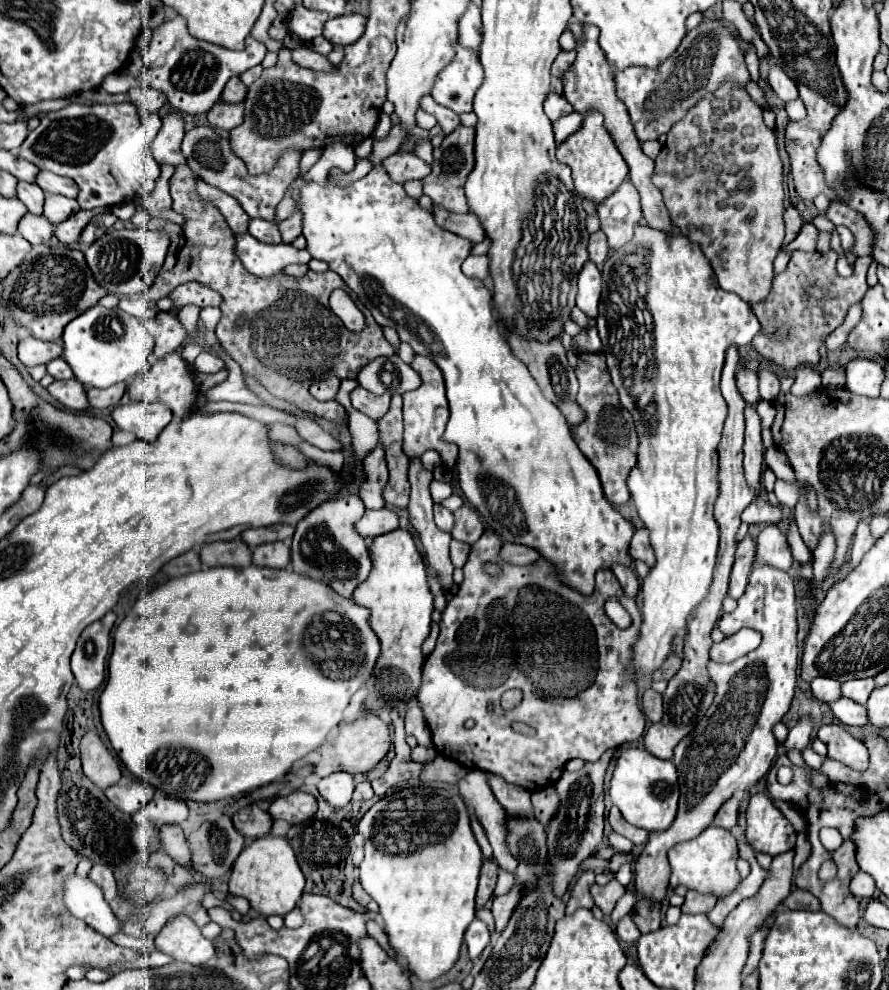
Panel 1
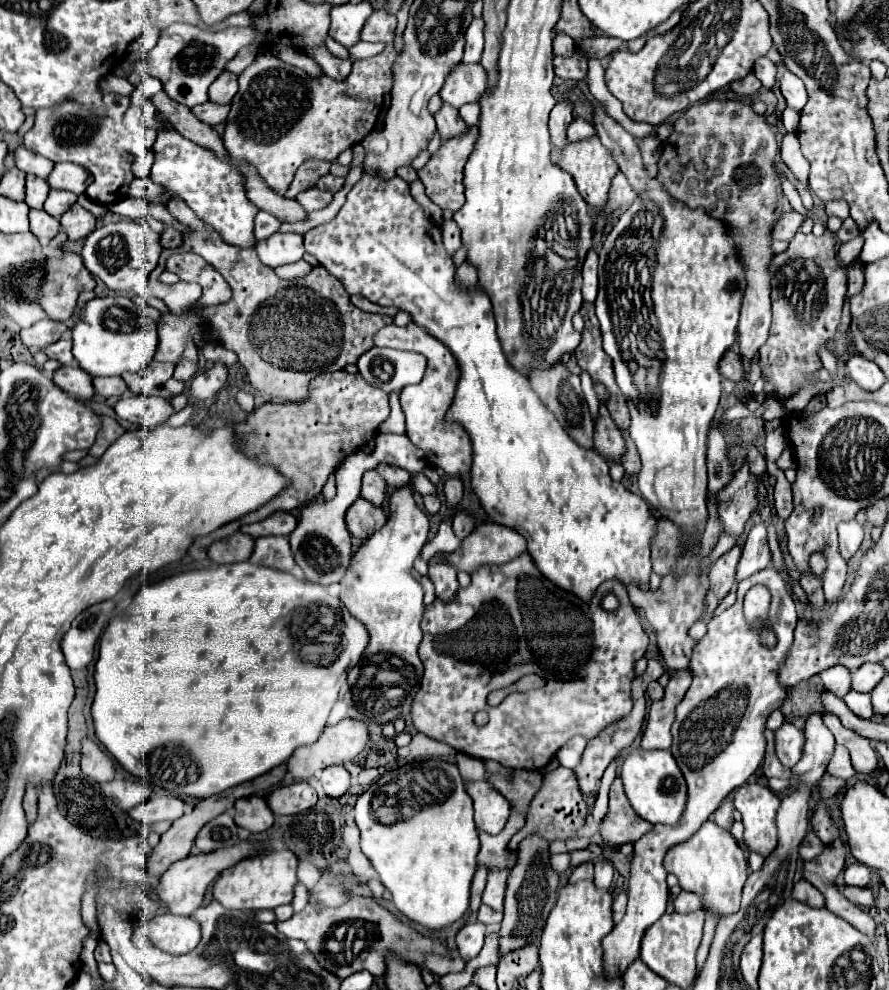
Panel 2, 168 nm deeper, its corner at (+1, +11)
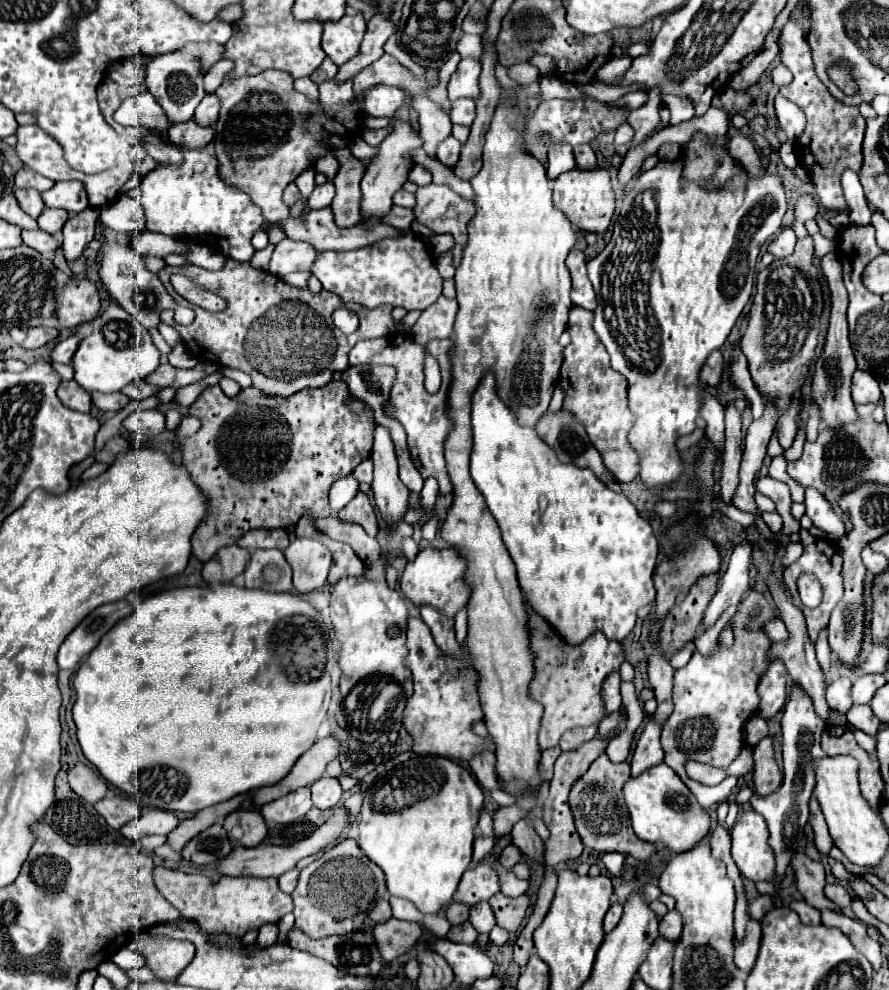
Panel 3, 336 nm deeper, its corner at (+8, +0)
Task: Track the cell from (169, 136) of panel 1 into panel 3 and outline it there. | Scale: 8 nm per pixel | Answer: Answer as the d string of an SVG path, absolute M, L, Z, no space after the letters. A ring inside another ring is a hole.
M184 151L184 161L180 165L158 165L154 171L150 171L146 177L142 177L140 183L142 189L142 207L146 211L146 229L158 231L176 239L188 239L188 241L204 241L210 243L210 237L216 241L216 247L228 257L236 261L250 261L254 255L254 247L250 243L254 231L258 231L264 225L262 211L250 201L250 197L230 185L224 183L224 179L218 173L218 161L216 157L206 151Z

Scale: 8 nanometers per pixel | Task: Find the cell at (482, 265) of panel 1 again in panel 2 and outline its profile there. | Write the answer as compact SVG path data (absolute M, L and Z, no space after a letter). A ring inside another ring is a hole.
M463 262L457 268L457 280L463 282L463 286L467 286L467 288L475 286L477 284L477 268L471 262Z

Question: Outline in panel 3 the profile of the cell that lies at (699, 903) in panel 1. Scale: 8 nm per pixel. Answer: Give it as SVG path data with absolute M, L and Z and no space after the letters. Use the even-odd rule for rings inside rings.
M668 911L660 919L660 929L658 931L660 931L660 937L676 941L680 937L680 933L682 933L682 919L680 919L680 915L676 911Z

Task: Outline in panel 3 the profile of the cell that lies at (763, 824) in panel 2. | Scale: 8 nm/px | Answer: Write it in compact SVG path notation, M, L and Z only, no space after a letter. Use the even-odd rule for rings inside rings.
M746 809L732 827L732 857L746 879L754 883L772 883L776 879L776 861L768 845L766 821L752 809Z

